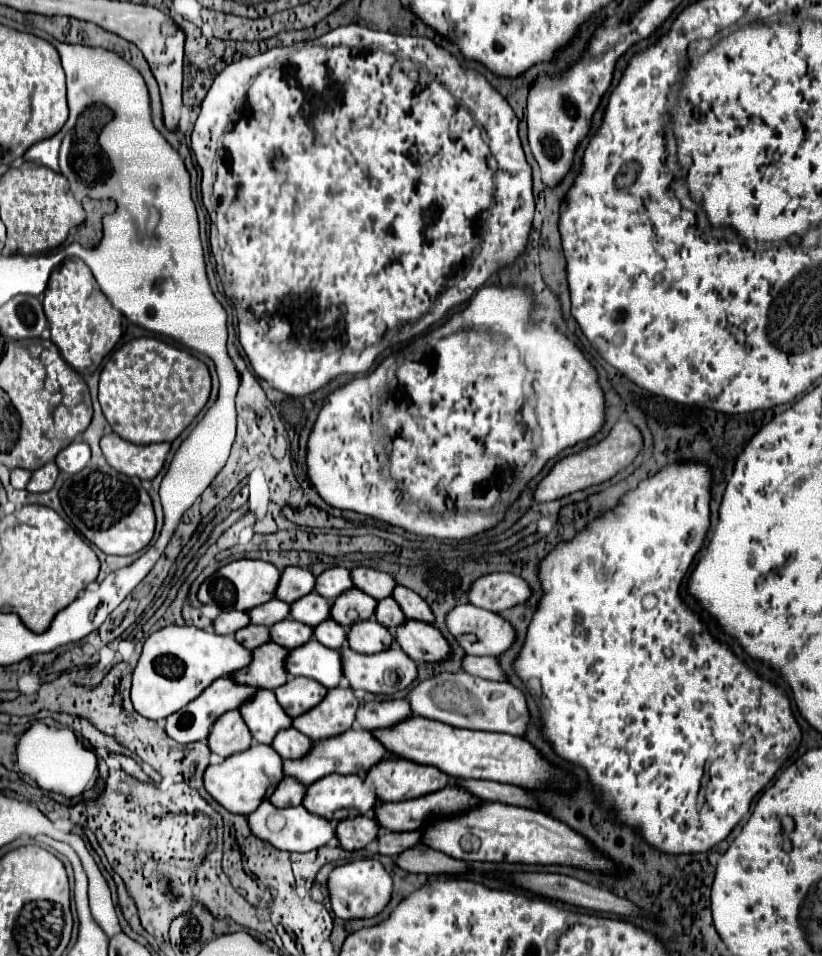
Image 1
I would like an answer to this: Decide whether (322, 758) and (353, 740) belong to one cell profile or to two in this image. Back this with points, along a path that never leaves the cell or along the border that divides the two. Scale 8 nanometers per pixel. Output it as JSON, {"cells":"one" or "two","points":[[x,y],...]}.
{"cells":"one","points":[[336,749]]}

